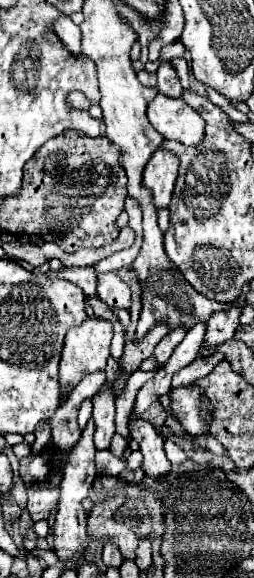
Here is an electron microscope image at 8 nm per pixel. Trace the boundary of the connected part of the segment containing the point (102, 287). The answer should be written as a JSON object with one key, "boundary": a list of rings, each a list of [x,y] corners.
{"boundary":[[[107,272],[97,278],[97,296],[113,308],[129,308],[131,304],[129,286],[119,280],[117,272]]]}

